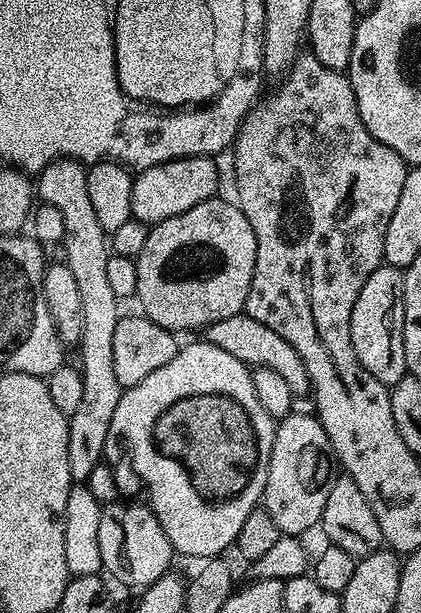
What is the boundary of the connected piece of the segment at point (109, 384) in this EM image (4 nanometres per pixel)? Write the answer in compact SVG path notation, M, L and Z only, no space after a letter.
M58 158L38 173L35 180L38 199L55 206L63 214L66 226L61 243L61 250L65 254L63 260L76 279L83 309L83 330L77 345L83 391L78 407L69 416L68 424L68 465L77 484L69 489L67 505L64 506L64 554L72 577L94 576L102 571L98 532L103 506L91 494L88 485L81 483L88 481L91 471L102 463L102 454L110 439L111 417L115 414L115 407L123 391L115 375L112 353L112 339L115 338L115 327L121 317L121 304L108 283L107 260L111 255L109 238L92 209L86 174L86 167L80 160Z

